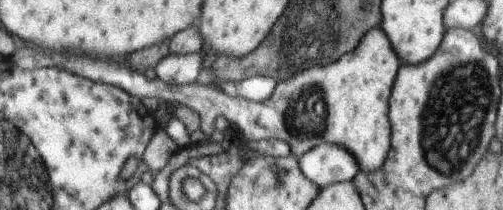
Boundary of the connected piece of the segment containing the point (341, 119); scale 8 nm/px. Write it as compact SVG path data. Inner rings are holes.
M379 27L370 29L352 52L338 60L326 66L302 70L288 80L277 82L274 94L264 102L228 96L223 90L200 82L182 86L158 78L148 80L145 73L138 73L129 66L108 62L104 58L64 58L64 64L60 68L74 70L74 74L82 74L96 82L122 87L140 98L162 99L170 108L175 105L189 106L200 114L200 131L208 142L213 122L220 116L226 116L248 140L283 140L296 158L322 142L336 144L348 150L354 156L358 170L366 173L374 172L382 166L390 148L388 100L394 77L400 69L400 58L390 46L384 31Z

